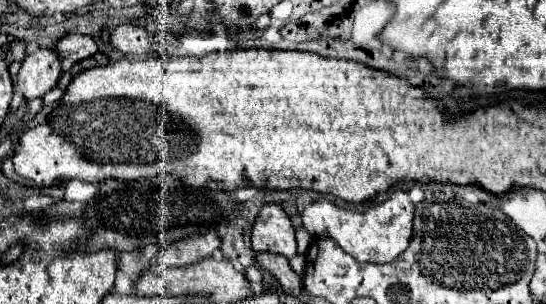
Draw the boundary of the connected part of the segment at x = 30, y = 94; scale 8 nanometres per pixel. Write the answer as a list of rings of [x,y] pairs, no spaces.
[[[38,47],[22,61],[16,83],[24,99],[30,101],[42,97],[52,87],[56,87],[60,75],[62,75],[62,59],[58,57],[58,53],[48,47]]]

